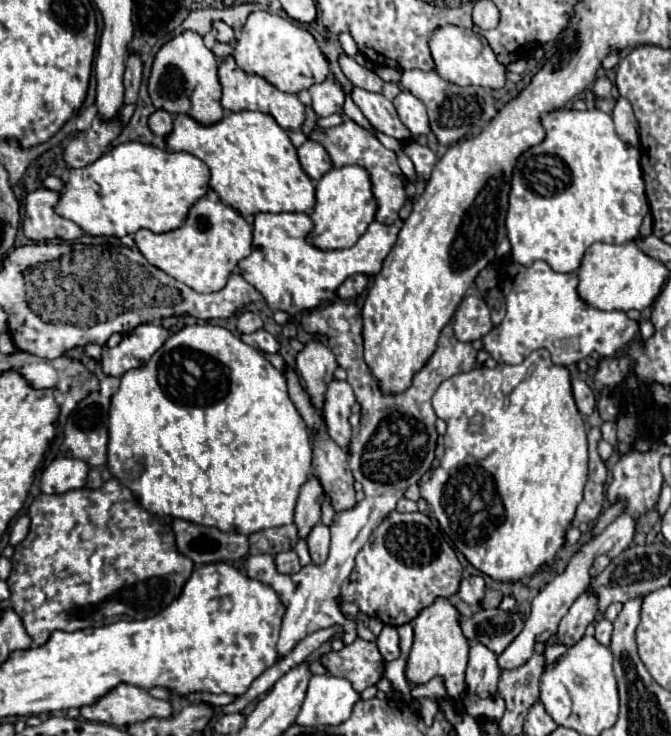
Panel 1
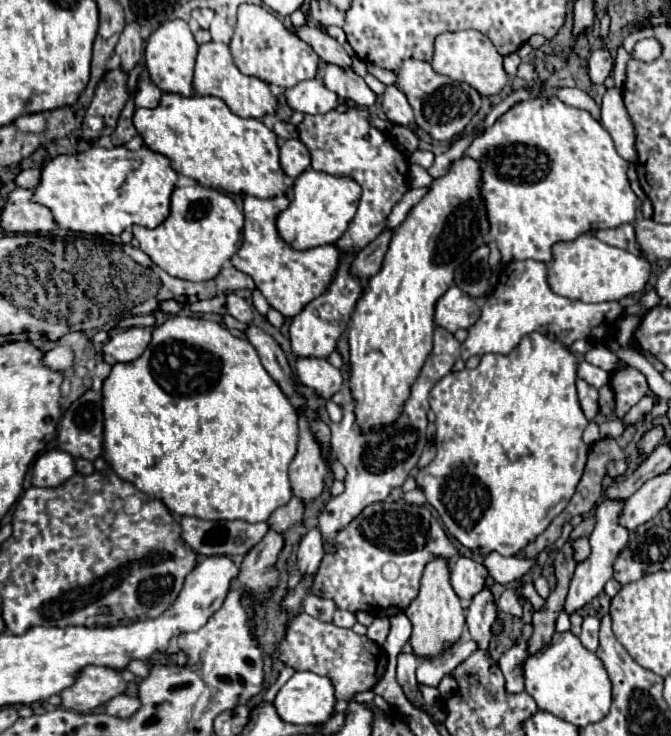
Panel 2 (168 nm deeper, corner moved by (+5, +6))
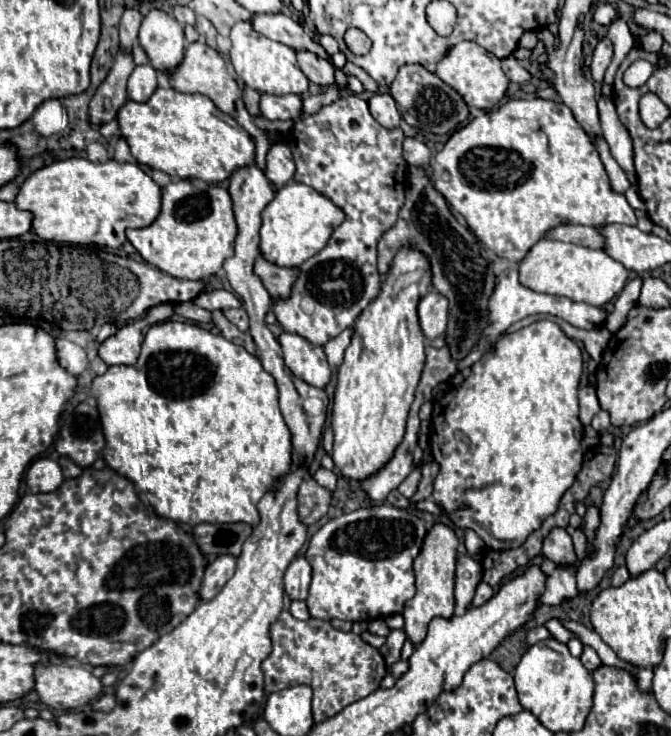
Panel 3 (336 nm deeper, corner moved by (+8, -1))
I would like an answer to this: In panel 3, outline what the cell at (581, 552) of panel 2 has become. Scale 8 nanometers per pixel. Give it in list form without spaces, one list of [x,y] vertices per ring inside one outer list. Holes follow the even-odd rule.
[[[552,529],[550,535],[544,539],[542,555],[552,559],[554,563],[576,563],[578,557],[574,553],[572,537],[564,529]]]

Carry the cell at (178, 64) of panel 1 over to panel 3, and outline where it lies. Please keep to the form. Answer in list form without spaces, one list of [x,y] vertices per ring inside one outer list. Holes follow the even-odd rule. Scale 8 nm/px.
[[[152,9],[144,17],[138,39],[150,59],[150,65],[158,73],[172,73],[184,59],[184,29],[172,15],[164,11]]]

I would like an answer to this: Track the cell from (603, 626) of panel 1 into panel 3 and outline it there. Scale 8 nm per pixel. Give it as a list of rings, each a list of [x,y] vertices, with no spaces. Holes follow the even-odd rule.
[[[584,645],[584,651],[582,651],[580,661],[582,661],[582,665],[584,665],[588,671],[596,671],[596,669],[602,665],[598,653],[596,653],[592,647],[588,647],[588,645]]]

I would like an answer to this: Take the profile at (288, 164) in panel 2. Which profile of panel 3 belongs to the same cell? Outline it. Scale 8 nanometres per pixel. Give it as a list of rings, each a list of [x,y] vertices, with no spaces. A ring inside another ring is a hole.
[[[276,143],[270,147],[268,157],[266,157],[266,177],[276,183],[278,187],[284,187],[286,183],[290,183],[294,179],[294,157],[290,153],[290,149],[284,143]]]

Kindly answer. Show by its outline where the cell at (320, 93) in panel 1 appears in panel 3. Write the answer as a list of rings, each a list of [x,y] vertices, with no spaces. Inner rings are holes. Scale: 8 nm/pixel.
[[[262,95],[262,117],[274,119],[298,119],[302,115],[300,95]]]

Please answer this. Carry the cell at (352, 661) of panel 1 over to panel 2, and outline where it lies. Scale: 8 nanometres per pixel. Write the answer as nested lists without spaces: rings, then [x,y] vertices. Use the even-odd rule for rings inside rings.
[[[297,612],[291,620],[287,620],[285,634],[279,640],[279,660],[293,670],[309,670],[329,678],[337,700],[351,700],[357,692],[371,690],[381,680],[387,666],[387,654],[367,636],[321,622],[305,612]]]

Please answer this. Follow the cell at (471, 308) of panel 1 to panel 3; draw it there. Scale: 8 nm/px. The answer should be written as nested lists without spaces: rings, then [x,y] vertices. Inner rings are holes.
[[[432,289],[426,297],[422,297],[422,301],[418,305],[418,315],[420,315],[422,331],[428,339],[446,335],[450,307],[448,307],[446,297],[442,297],[436,289]]]

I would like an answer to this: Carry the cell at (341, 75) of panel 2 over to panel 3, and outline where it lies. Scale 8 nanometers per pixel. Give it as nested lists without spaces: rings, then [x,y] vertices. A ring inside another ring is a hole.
[[[300,51],[298,53],[298,63],[300,63],[300,69],[304,71],[304,75],[320,85],[320,87],[330,87],[334,85],[334,65],[330,61],[324,61],[324,59],[318,59],[314,53],[310,51]]]

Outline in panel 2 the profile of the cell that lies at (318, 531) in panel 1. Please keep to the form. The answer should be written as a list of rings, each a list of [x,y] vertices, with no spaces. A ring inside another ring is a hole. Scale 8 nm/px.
[[[315,528],[315,530],[309,530],[299,544],[299,550],[297,550],[299,574],[301,576],[315,574],[321,564],[321,558],[323,558],[323,540],[321,540],[321,532]]]

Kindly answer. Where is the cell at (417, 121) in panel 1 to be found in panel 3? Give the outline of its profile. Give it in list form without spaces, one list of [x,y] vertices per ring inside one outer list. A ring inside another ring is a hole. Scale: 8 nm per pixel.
[[[376,93],[368,99],[368,107],[372,117],[386,129],[396,129],[400,125],[400,111],[396,107],[396,101],[388,93]]]

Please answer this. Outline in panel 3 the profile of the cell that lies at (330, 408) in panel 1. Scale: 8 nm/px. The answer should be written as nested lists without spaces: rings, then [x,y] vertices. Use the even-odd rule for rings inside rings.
[[[282,333],[280,345],[284,351],[284,361],[296,377],[302,377],[302,381],[318,389],[324,389],[330,383],[332,369],[322,347],[314,347],[294,333]]]

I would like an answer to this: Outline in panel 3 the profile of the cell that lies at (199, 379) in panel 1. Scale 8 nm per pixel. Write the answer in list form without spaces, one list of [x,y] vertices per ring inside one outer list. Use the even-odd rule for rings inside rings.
[[[164,321],[156,323],[148,329],[140,357],[136,365],[120,365],[120,367],[108,367],[108,371],[94,379],[92,393],[98,401],[100,421],[106,437],[104,447],[104,459],[106,463],[116,471],[122,473],[122,477],[130,477],[134,481],[134,489],[144,505],[154,507],[154,511],[160,517],[172,519],[176,523],[188,523],[188,525],[200,525],[200,523],[246,523],[250,527],[258,525],[258,501],[270,493],[276,487],[276,481],[284,479],[290,471],[292,463],[292,443],[290,443],[290,431],[286,429],[286,421],[282,421],[282,413],[278,409],[278,389],[274,385],[274,377],[264,371],[262,363],[250,355],[244,347],[224,339],[222,335],[212,335],[204,327],[196,323],[182,323],[182,321]]]

